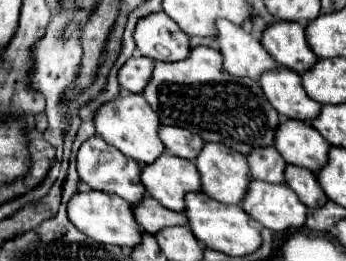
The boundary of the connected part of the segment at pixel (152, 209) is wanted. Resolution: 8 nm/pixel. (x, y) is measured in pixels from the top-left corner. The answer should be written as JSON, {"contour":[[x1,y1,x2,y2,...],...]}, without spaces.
{"contour":[[145,195,145,199,141,199,139,205,133,207,133,217,137,219,137,223,145,231,149,231,153,235,161,227,185,225,185,215,183,213,175,213,175,211,169,211,169,209,161,207,161,203,157,203,151,195]]}

